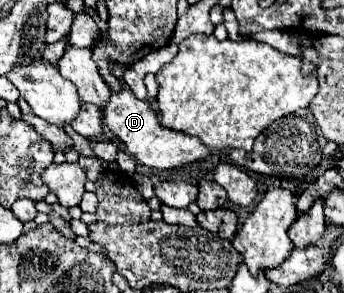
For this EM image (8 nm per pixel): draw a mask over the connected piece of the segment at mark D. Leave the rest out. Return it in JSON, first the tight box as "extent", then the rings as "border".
{"extent":[102,78,212,170],"border":[[[120,78],[120,84],[122,84],[120,92],[110,92],[108,106],[104,106],[102,110],[102,122],[108,130],[112,130],[124,142],[126,152],[134,156],[138,164],[158,168],[158,170],[168,170],[168,168],[178,168],[182,164],[190,164],[196,160],[204,160],[212,154],[210,148],[206,148],[198,138],[160,126],[158,114],[150,108],[150,104],[138,100],[122,78]]]}

